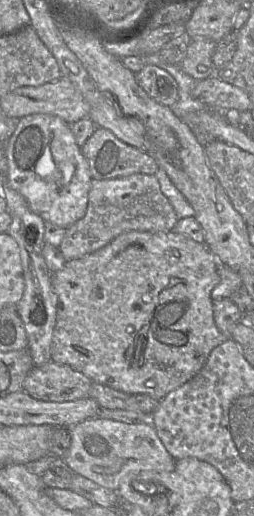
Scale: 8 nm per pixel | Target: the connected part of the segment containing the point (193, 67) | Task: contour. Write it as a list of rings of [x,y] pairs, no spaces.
[[[194,39],[180,67],[196,81],[218,78],[218,70],[213,64],[213,53],[217,42],[210,39]]]

